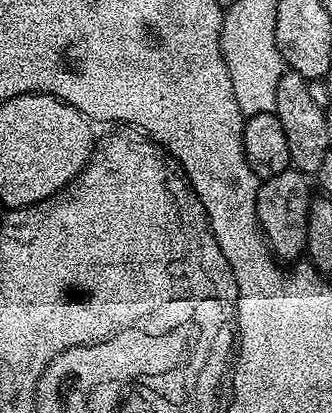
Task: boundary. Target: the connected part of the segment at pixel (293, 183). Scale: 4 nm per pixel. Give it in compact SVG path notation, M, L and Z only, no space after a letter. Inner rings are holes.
M289 169L263 180L256 188L256 216L260 230L268 240L269 251L288 265L295 264L305 254L306 221L314 198L313 192L308 192L308 183L310 187L309 176L303 171Z

